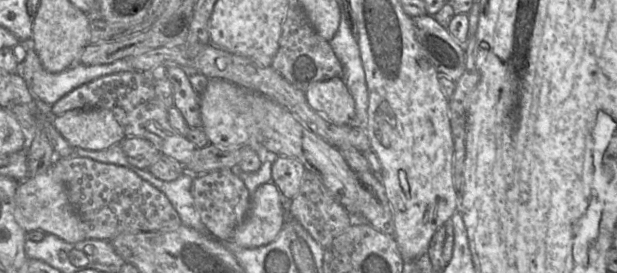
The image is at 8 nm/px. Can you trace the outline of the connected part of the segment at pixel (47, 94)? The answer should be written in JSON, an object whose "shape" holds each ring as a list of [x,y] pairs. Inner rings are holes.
{"shape":[[[31,43],[26,44],[26,57],[21,65],[18,64],[18,73],[25,80],[27,87],[34,98],[40,99],[48,105],[53,105],[62,97],[73,91],[74,89],[87,84],[100,77],[115,74],[119,72],[135,71],[130,64],[129,59],[117,60],[110,64],[86,66],[79,62],[75,62],[72,66],[59,73],[50,73],[46,71],[38,58]]]}

